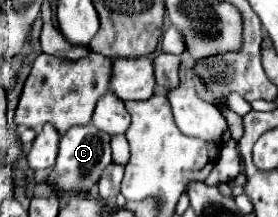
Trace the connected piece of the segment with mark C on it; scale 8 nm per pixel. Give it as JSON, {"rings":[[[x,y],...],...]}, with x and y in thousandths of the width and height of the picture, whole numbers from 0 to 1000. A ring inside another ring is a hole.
{"rings":[[[335,571],[313,581],[263,581],[241,618],[219,627],[212,710],[191,793],[169,811],[169,839],[191,848],[205,876],[263,876],[263,885],[327,885],[356,829],[371,774],[399,747],[399,673],[392,618],[349,599]]]}

